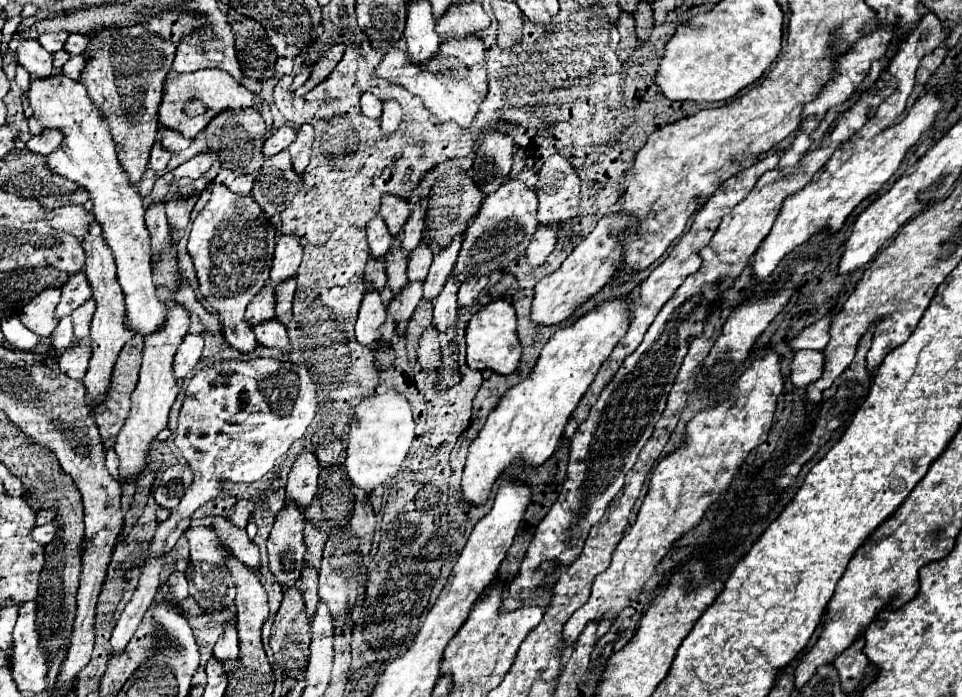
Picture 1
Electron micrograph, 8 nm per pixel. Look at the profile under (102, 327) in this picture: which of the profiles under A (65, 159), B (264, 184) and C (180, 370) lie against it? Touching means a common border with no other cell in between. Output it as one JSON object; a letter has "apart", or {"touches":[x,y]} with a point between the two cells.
{"A":{"touches":[116,275]},"B":"apart","C":"apart"}

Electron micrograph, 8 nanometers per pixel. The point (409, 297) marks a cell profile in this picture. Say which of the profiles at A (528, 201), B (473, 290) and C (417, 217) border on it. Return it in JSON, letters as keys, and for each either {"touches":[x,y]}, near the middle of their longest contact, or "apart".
{"A":"apart","B":"apart","C":"apart"}

